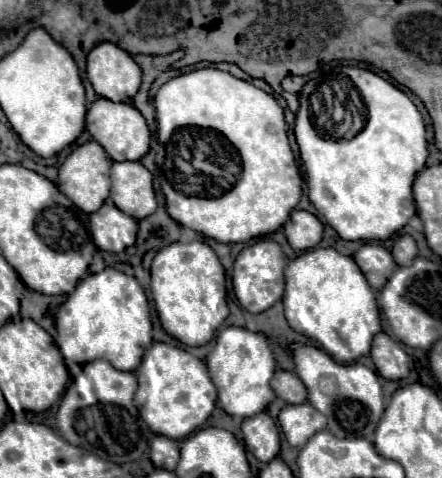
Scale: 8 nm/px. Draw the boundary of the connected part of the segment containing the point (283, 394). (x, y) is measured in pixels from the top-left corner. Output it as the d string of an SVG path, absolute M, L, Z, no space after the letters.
M277 370L277 374L273 376L273 390L287 404L297 404L297 402L307 400L307 390L293 372Z

